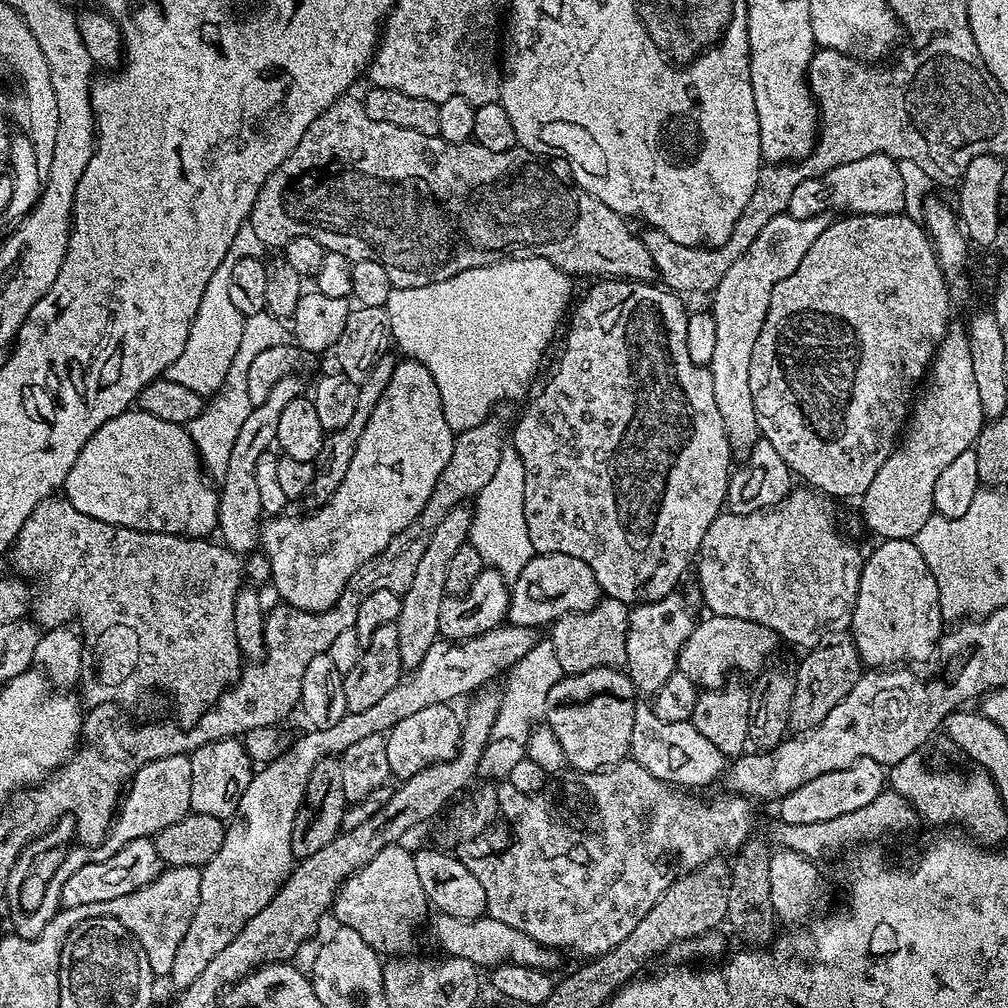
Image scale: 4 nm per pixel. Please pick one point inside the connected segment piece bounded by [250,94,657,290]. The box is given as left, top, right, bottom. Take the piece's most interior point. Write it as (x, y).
(427, 209)

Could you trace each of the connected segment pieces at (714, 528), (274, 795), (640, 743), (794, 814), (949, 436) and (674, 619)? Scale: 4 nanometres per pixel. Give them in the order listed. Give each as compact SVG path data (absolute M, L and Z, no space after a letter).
M796 486L788 493L785 500L779 500L771 508L761 508L750 514L741 512L721 511L720 515L710 522L710 530L706 530L706 538L702 538L702 546L698 553L698 565L700 564L700 592L704 595L704 604L707 610L714 616L726 618L742 618L755 624L761 624L776 633L781 641L789 640L792 644L801 644L801 649L815 648L816 645L831 641L839 632L847 633L852 627L852 615L858 598L858 582L860 581L860 565L862 552L859 552L848 540L840 537L836 529L836 520L832 517L832 508L821 493L808 486Z
M505 623L501 627L469 640L449 641L438 638L435 644L430 646L429 653L422 658L419 666L413 669L409 675L411 677L405 677L397 683L376 705L364 711L348 712L332 727L309 729L308 733L302 735L299 740L295 739L278 759L255 771L250 784L239 799L238 809L227 821L221 849L201 869L202 884L199 886L198 908L194 912L189 929L186 930L185 938L178 946L178 953L174 956L174 963L168 975L175 985L174 988L178 990L185 988L193 982L194 978L202 974L207 963L234 940L250 918L254 918L254 915L276 897L277 890L288 880L295 859L293 854L294 820L304 803L309 776L318 761L330 756L343 755L343 752L359 739L386 734L403 718L408 718L428 706L450 704L454 702L452 700L462 696L471 697L477 690L483 689L486 686L483 684L494 679L499 672L507 673L521 662L527 661L524 659L536 648L536 636L538 636L537 629Z
M637 703L634 714L634 734L630 734L632 750L631 759L637 760L654 778L684 790L700 790L703 784L711 780L719 781L726 771L726 757L718 746L714 746L698 734L698 730L691 726L677 726L662 722L658 714L647 703Z
M858 758L858 762L850 766L828 774L818 774L818 778L810 778L810 782L786 794L778 802L780 808L778 816L786 823L824 822L869 805L885 788L885 765L874 762L874 758Z
M949 331L932 358L932 367L915 397L896 447L882 462L882 470L874 474L874 482L862 497L864 520L879 539L915 539L934 514L934 486L942 470L958 454L973 447L985 423L967 331Z
M680 594L666 596L649 604L637 604L628 614L626 636L626 671L637 693L655 694L666 686L666 678L678 671L678 654L690 638L694 627L692 612L684 605Z

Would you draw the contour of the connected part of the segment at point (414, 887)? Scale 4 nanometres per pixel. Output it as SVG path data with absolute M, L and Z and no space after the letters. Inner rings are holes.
M392 844L370 858L366 866L344 881L336 894L334 916L335 912L337 925L358 930L368 945L377 953L384 954L392 944L392 936L406 935L412 920L420 920L424 915L427 917L430 912L426 890L422 890L418 870L414 870L412 852L400 844Z

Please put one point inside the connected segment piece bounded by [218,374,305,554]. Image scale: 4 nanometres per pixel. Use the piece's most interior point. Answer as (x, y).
(239, 507)

